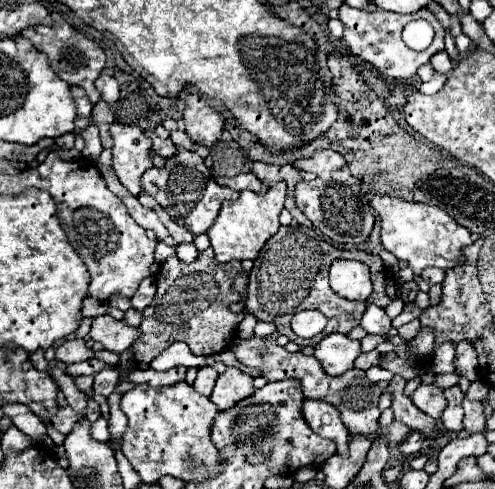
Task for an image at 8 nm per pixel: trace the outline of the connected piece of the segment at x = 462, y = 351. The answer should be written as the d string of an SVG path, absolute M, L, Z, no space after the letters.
M468 340L456 344L456 372L464 374L470 382L478 380L478 358L474 346Z

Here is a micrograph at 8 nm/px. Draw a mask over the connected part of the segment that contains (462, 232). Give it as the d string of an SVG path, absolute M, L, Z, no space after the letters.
M374 196L370 200L370 206L380 216L380 226L382 226L380 240L384 248L392 252L398 260L410 262L414 274L420 274L430 266L448 270L464 262L462 248L472 244L470 232L468 228L452 220L452 216L448 216L448 212L444 212L442 208L432 204L408 202L404 198L394 198L394 196Z

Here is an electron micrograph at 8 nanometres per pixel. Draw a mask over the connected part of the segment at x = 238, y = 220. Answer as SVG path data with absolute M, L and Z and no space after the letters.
M278 182L268 188L266 194L256 194L252 190L240 192L238 200L226 200L222 202L220 214L216 222L208 230L210 244L214 248L216 260L218 262L228 262L228 260L254 260L260 252L260 248L266 244L266 240L278 232L280 222L280 210L284 208L284 198L286 198L286 184Z

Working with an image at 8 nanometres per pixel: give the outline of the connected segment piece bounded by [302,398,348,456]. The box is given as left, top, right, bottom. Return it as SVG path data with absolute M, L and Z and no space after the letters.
M304 400L302 406L304 418L308 420L310 428L318 432L322 438L336 442L336 452L344 454L348 452L348 430L344 428L344 422L340 418L340 410L334 404L326 404L324 400Z

